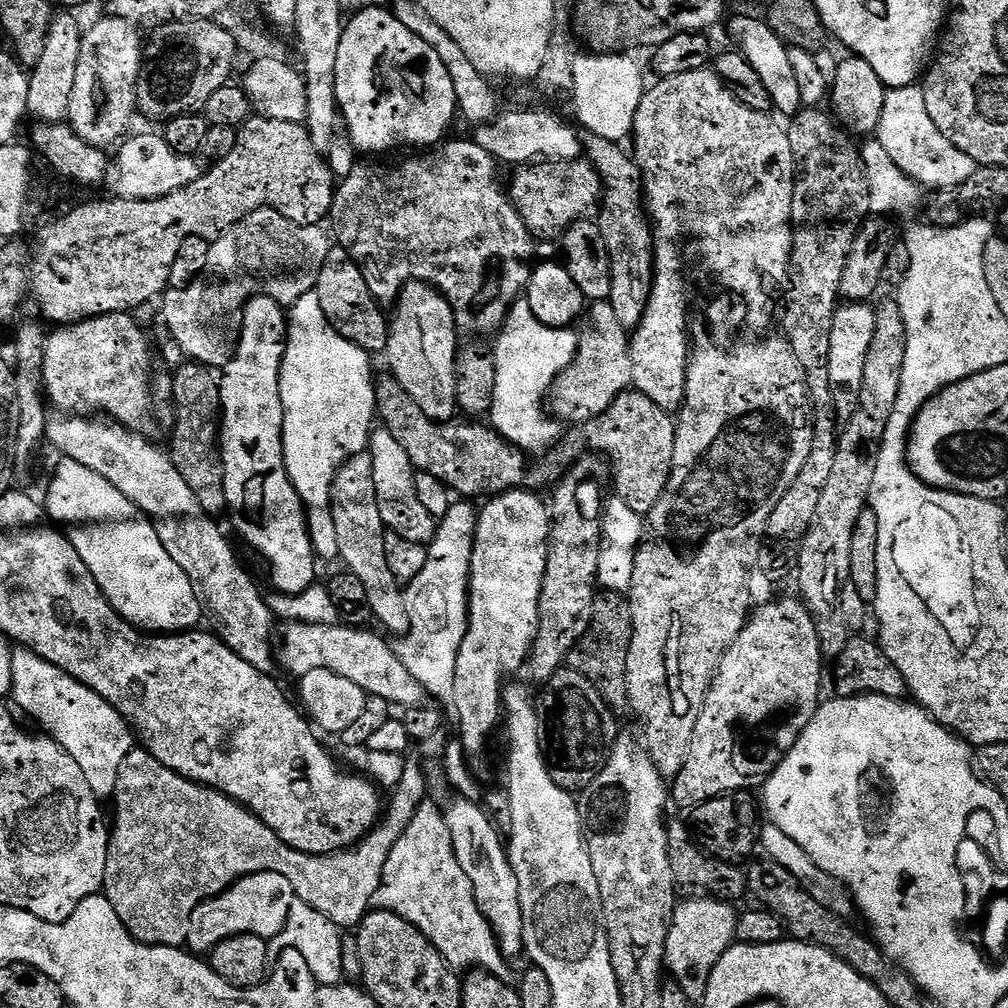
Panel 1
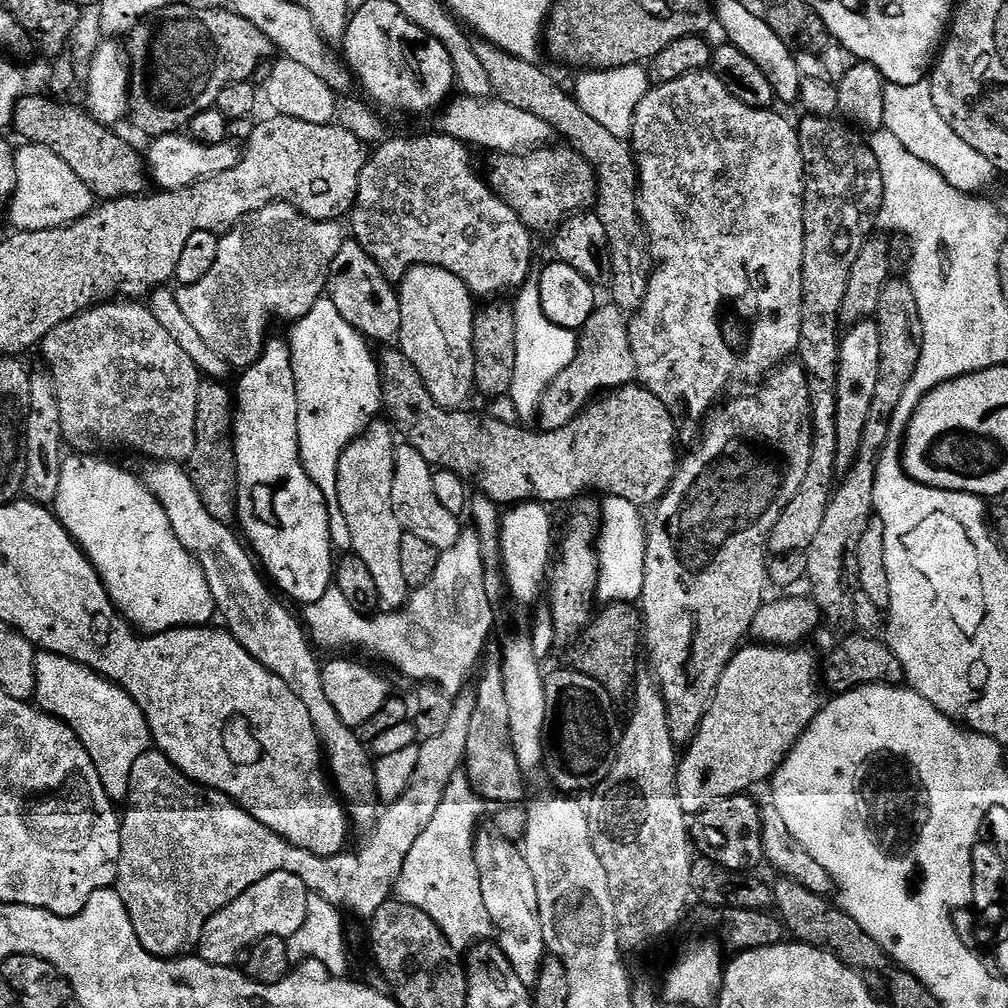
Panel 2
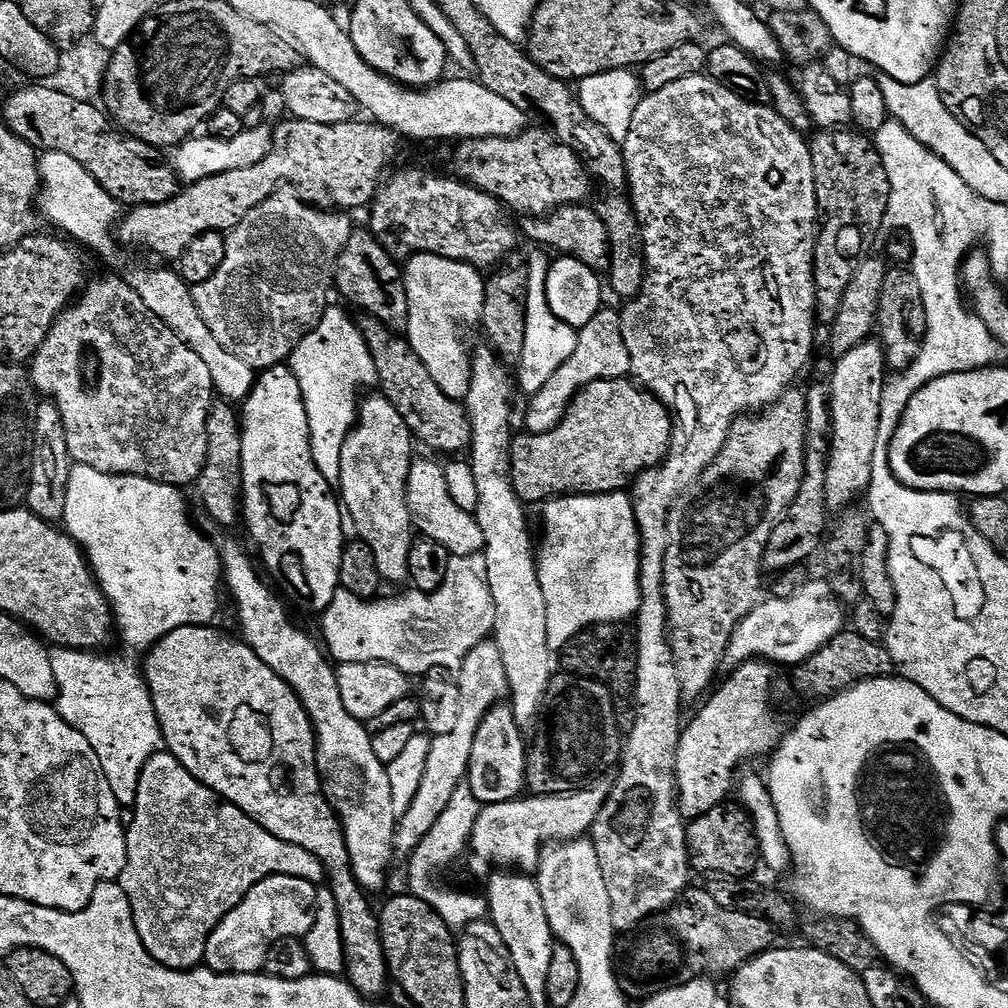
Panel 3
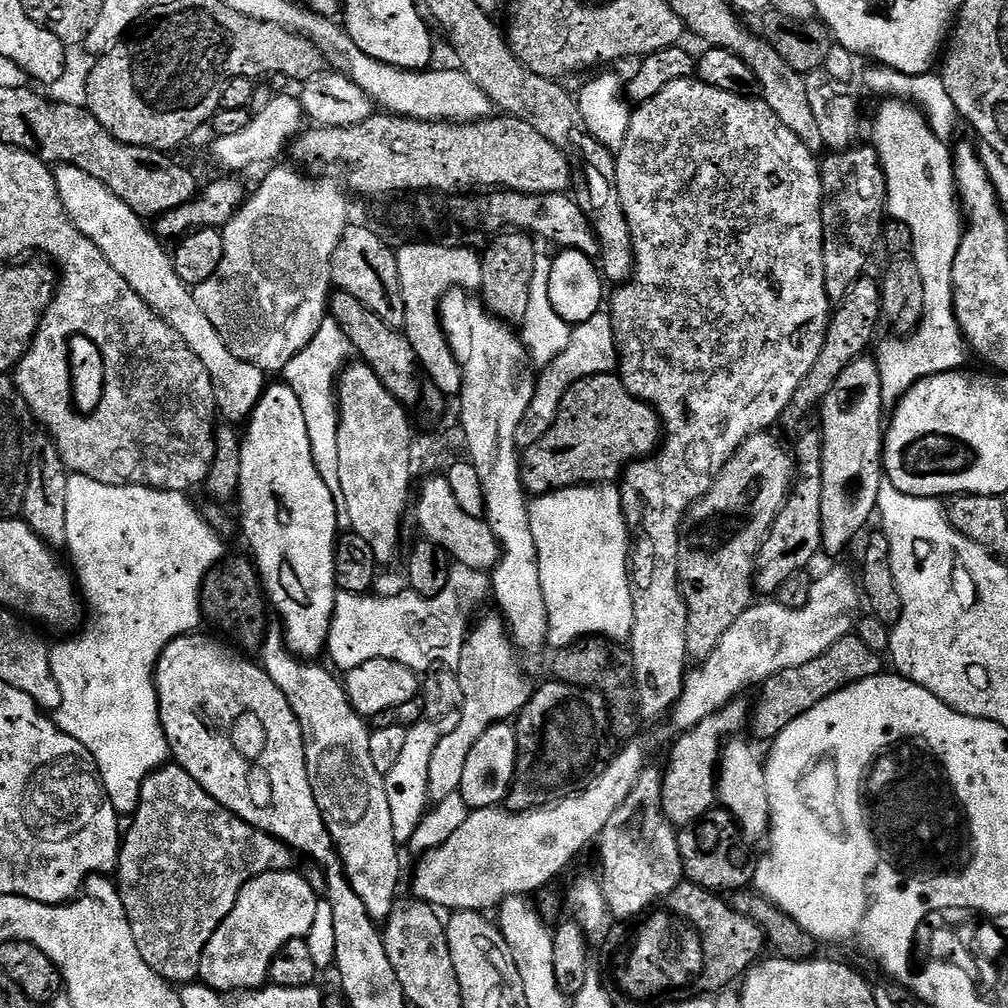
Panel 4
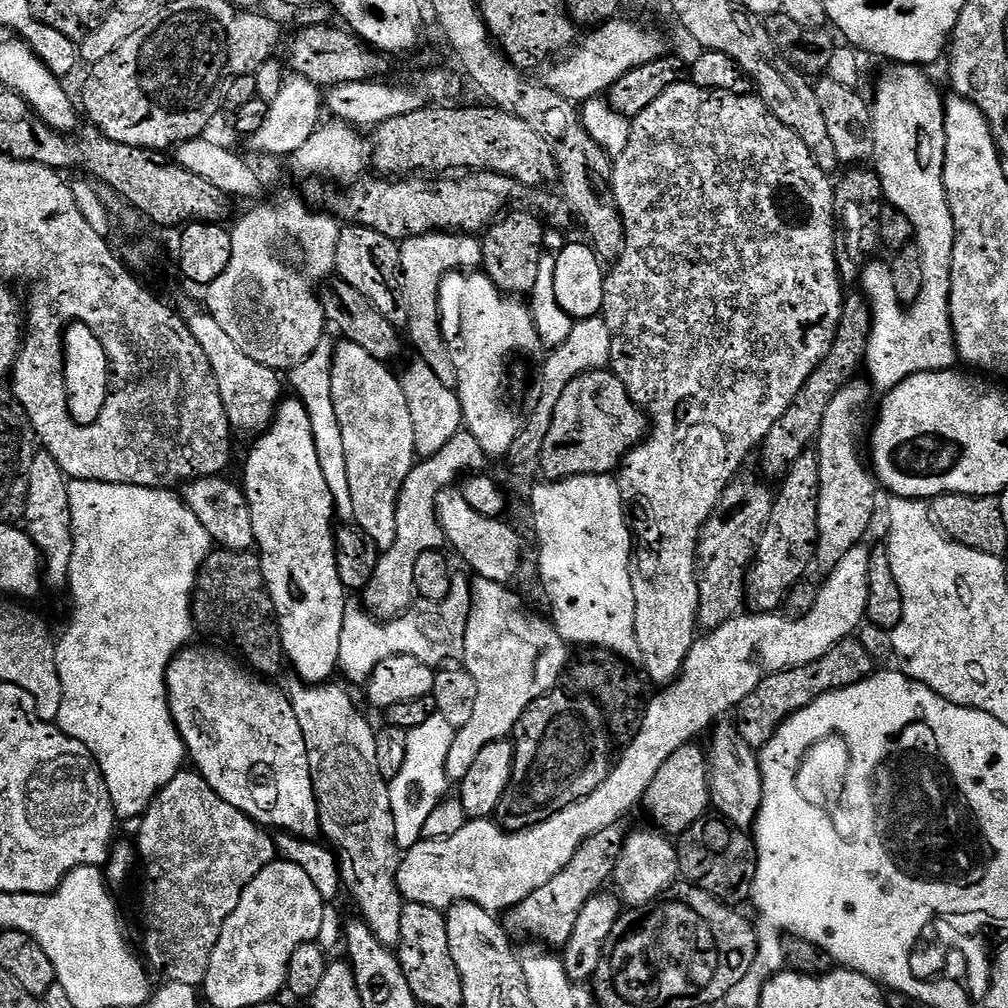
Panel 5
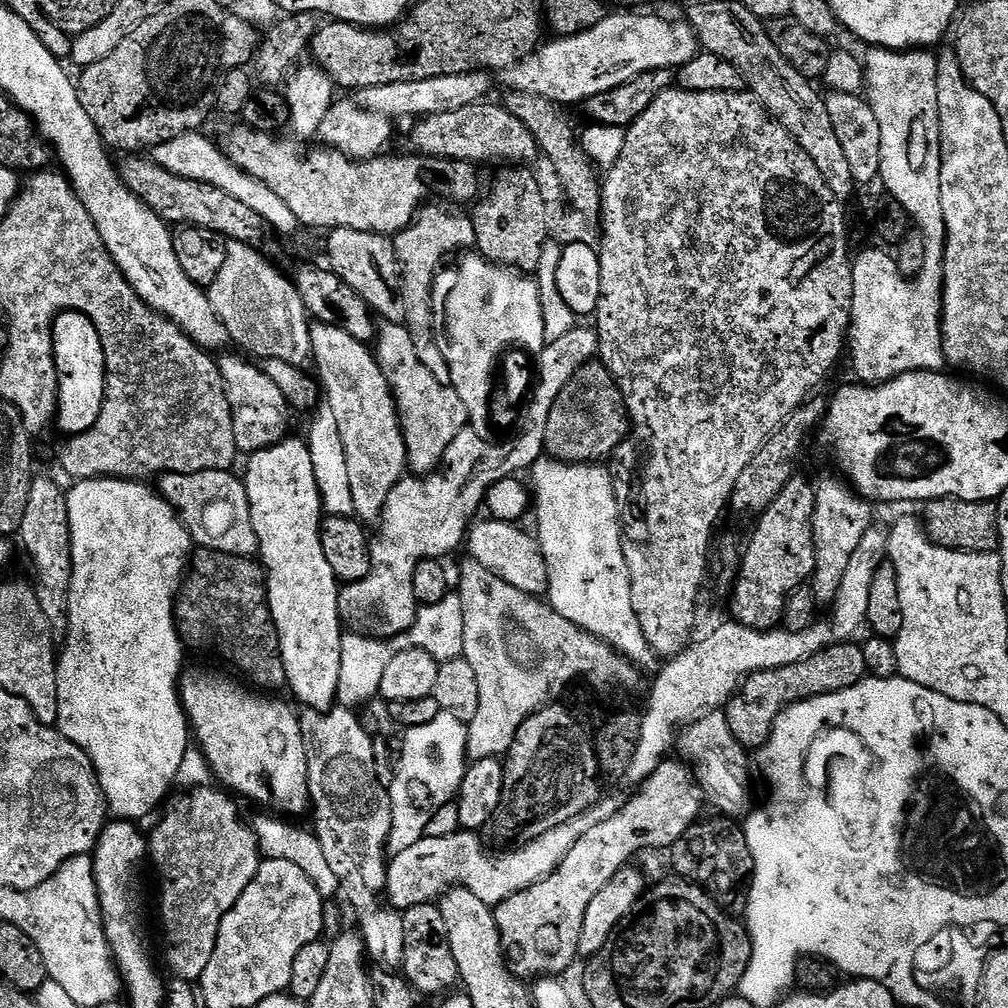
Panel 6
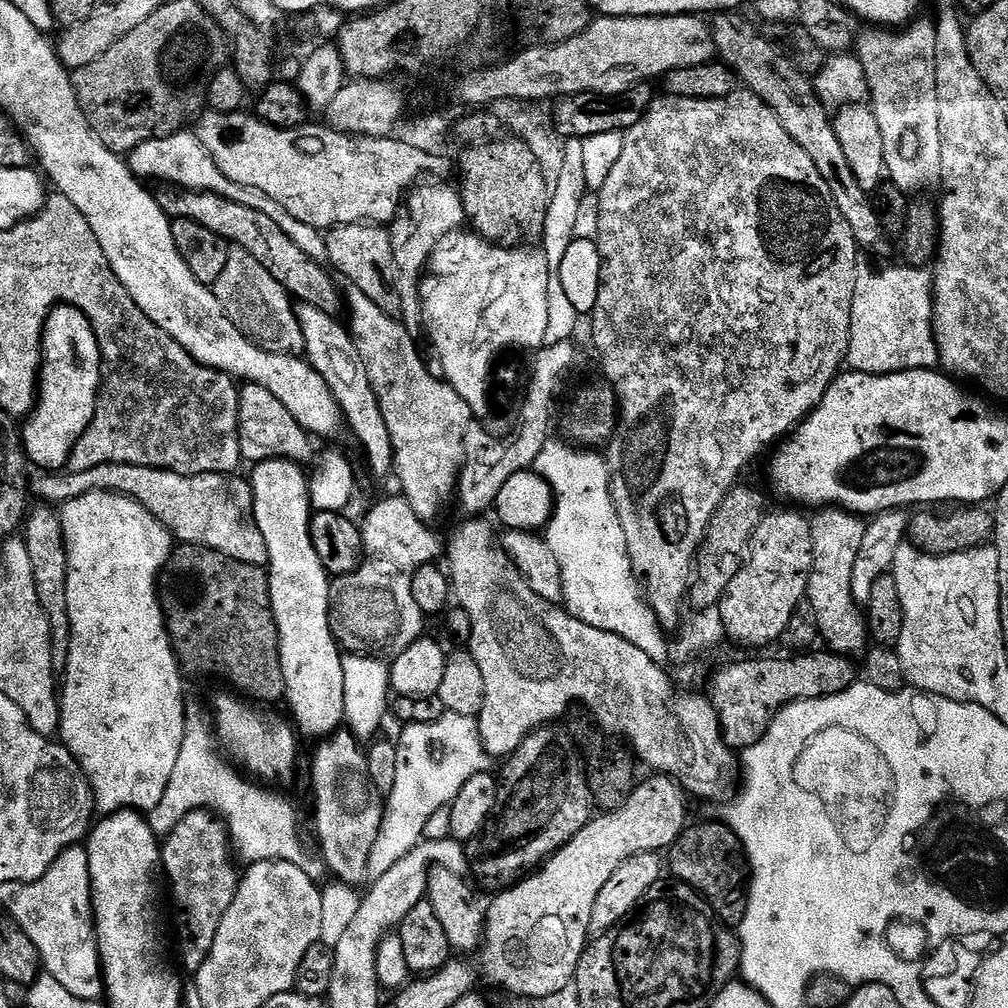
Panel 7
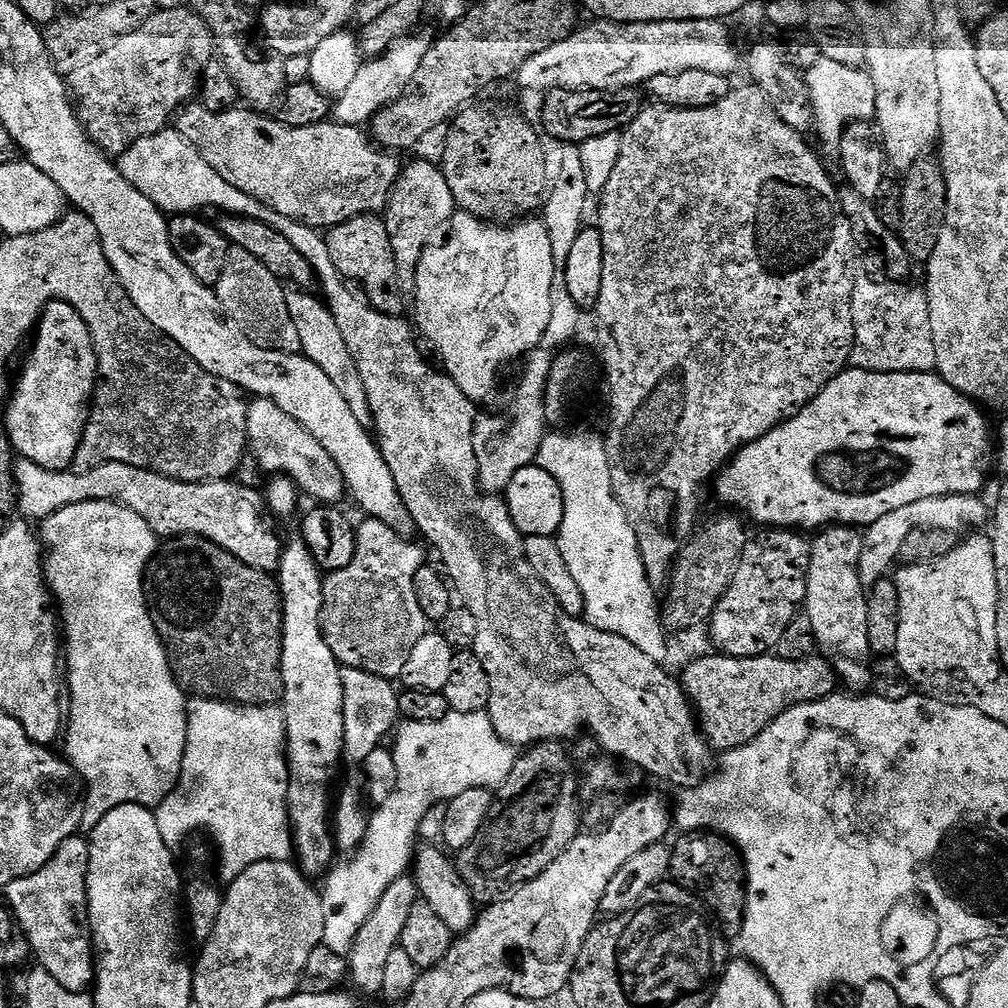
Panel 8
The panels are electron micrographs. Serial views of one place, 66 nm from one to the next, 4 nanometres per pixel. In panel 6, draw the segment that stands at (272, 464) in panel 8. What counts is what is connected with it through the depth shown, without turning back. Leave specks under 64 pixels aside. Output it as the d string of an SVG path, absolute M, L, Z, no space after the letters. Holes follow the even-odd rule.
M243 355L240 356L219 357L218 363L226 392L230 398L237 453L255 454L266 450L272 444L279 444L289 435L290 405L288 399L282 394L282 390L278 390L278 386L274 386L274 382L265 374L259 363L245 358Z

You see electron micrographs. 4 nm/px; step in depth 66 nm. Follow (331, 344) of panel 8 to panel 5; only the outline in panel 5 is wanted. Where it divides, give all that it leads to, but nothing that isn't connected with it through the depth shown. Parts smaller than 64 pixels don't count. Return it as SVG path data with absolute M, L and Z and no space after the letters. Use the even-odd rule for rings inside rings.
M341 339L335 345L332 354L332 373L330 374L330 394L334 398L334 414L338 414L338 426L342 429L342 447L346 450L346 479L350 482L350 499L354 505L354 524L355 527L365 533L371 541L373 549L383 550L394 546L394 538L398 534L398 522L396 521L396 507L398 498L402 490L402 482L410 474L410 470L417 463L418 453L414 442L414 421L410 419L410 405L406 403L406 394L400 385L399 375L391 372L389 365L385 361L372 357L367 350L362 350L362 346L354 346L354 342Z

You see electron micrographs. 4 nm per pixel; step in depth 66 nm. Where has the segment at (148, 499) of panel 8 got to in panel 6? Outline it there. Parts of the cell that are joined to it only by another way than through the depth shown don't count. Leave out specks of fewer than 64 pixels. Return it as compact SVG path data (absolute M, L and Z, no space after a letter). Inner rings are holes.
M202 470L194 474L165 472L159 477L158 491L184 521L193 541L201 549L252 558L259 553L260 543L258 534L254 534L250 498L243 479L232 475L231 471L218 470Z

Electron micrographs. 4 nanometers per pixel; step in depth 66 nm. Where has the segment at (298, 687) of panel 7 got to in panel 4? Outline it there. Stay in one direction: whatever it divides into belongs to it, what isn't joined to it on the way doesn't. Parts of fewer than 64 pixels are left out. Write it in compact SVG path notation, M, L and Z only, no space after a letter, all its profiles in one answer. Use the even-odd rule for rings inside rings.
M269 383L265 387L264 396L252 411L247 428L248 433L243 433L240 446L242 478L238 493L238 505L244 511L244 536L252 547L251 555L260 573L267 599L275 615L277 612L284 623L282 631L288 647L297 657L316 658L320 651L323 653L328 647L328 635L335 610L338 593L336 527L342 524L342 516L336 499L330 494L330 486L322 482L322 474L318 474L318 466L314 466L314 454L310 454L310 434L306 430L302 402L298 402L298 394L294 394L288 384Z

